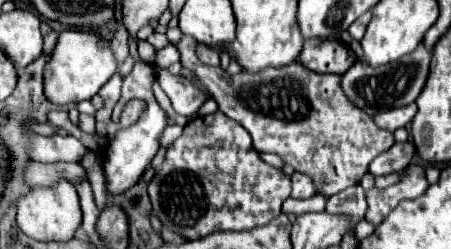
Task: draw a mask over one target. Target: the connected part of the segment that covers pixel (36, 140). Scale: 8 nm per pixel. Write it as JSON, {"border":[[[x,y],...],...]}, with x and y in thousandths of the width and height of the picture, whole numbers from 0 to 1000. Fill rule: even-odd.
{"border":[[[71,546],[67,627],[84,651],[177,651],[191,610],[186,578],[160,546]]]}

